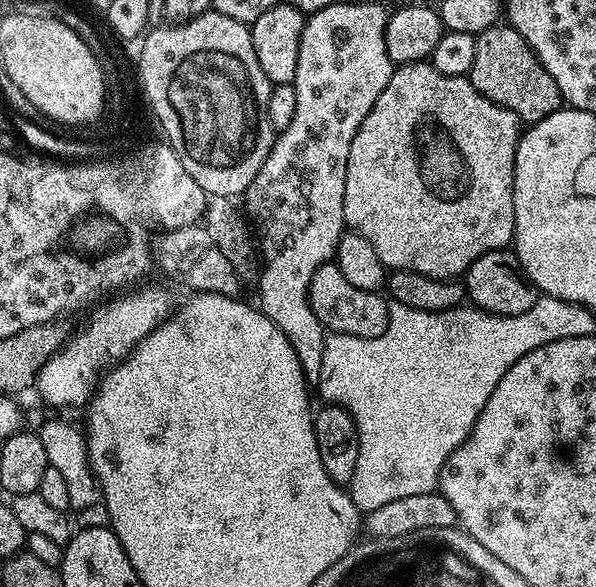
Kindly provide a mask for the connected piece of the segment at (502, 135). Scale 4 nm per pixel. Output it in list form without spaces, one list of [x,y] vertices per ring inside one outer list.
[[[429,62],[420,63],[404,63],[395,66],[392,77],[388,81],[388,85],[384,85],[384,93],[380,93],[380,97],[376,97],[376,105],[372,105],[372,109],[366,117],[364,117],[358,132],[352,137],[352,145],[348,149],[348,165],[346,166],[346,176],[344,177],[344,217],[346,218],[346,227],[352,231],[359,231],[363,237],[372,245],[372,249],[376,249],[376,257],[380,257],[380,261],[390,271],[411,271],[412,273],[420,273],[424,277],[432,277],[433,279],[458,279],[465,276],[466,270],[472,265],[472,261],[476,261],[476,257],[480,257],[489,251],[501,251],[509,248],[514,241],[514,162],[516,161],[516,149],[520,138],[520,121],[516,117],[516,113],[512,113],[508,109],[504,109],[500,105],[496,105],[492,101],[488,101],[488,97],[484,97],[477,89],[472,86],[469,78],[461,75],[445,75],[440,73]]]

